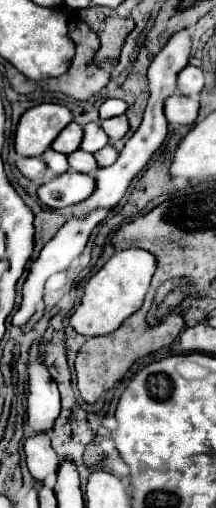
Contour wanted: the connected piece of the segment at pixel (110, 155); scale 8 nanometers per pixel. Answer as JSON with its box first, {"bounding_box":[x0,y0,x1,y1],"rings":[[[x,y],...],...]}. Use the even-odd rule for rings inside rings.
{"bounding_box":[94,146,118,168],"rings":[[[104,146],[104,148],[98,150],[94,156],[96,156],[98,164],[100,164],[102,168],[106,168],[106,166],[110,166],[110,164],[116,162],[116,158],[118,158],[118,150],[116,150],[114,146]]]}

